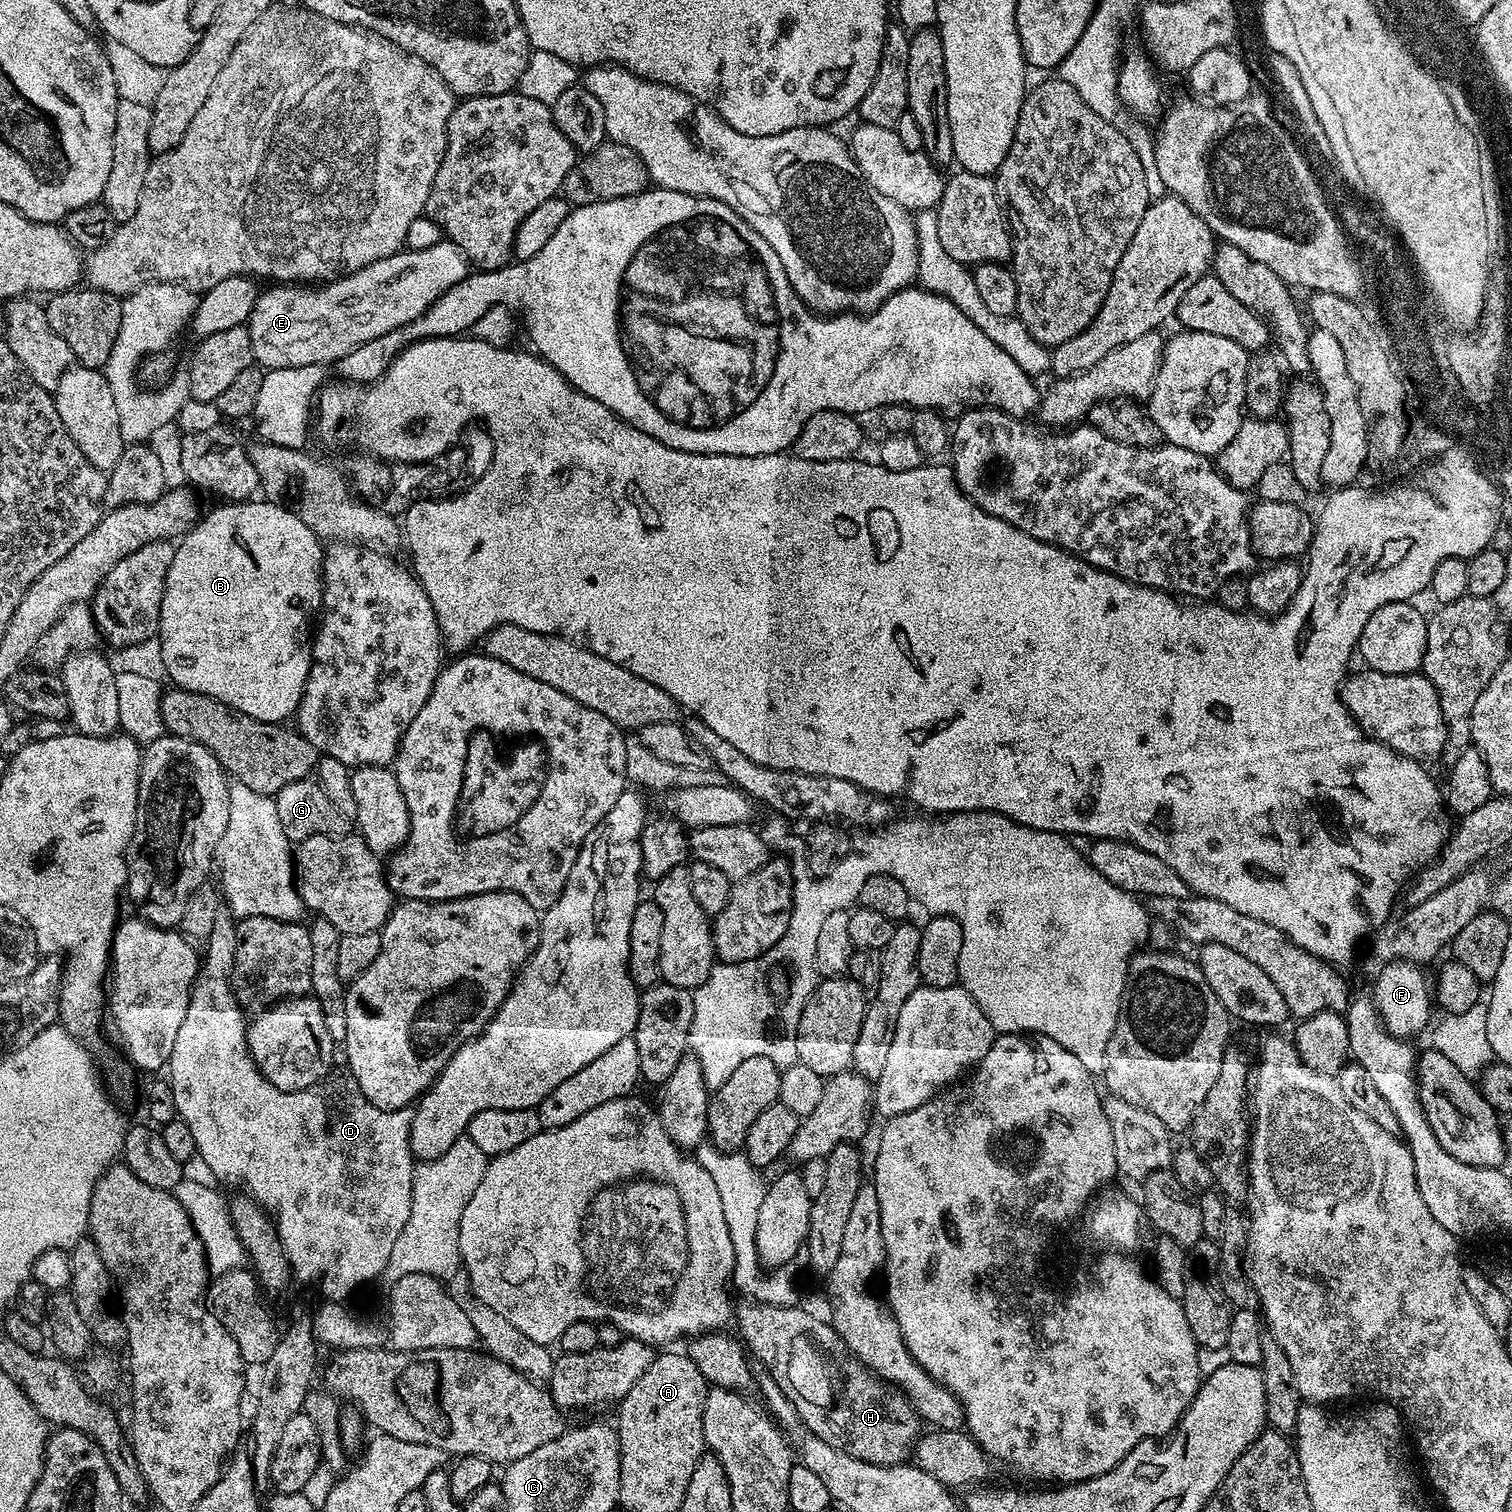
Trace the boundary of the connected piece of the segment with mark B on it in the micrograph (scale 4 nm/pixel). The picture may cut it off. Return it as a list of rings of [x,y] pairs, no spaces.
[[[265,498],[249,499],[247,502],[224,502],[221,508],[205,515],[176,544],[174,562],[170,562],[170,570],[166,574],[166,586],[162,594],[160,607],[160,660],[168,671],[171,683],[177,688],[185,688],[198,694],[206,694],[218,702],[228,704],[234,710],[246,714],[250,718],[258,718],[262,722],[279,724],[287,721],[295,713],[296,707],[306,686],[306,678],[312,665],[312,646],[310,628],[308,632],[308,615],[319,613],[324,599],[324,548],[320,537],[314,535],[310,526],[302,522],[295,512],[281,504],[272,504]]]

